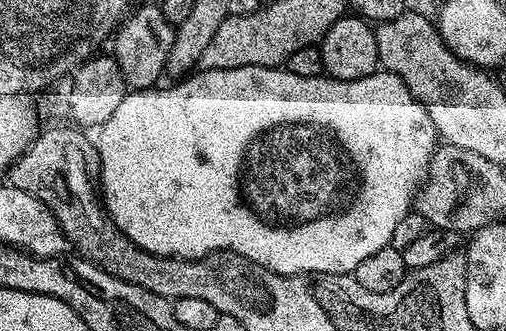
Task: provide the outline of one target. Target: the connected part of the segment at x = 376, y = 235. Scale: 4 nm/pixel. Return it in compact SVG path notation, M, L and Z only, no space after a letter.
M248 65L247 67L239 67L238 69L207 69L197 71L178 81L181 82L179 82L178 85L171 86L170 89L154 87L151 89L139 89L126 92L123 103L119 103L119 107L115 107L115 112L111 115L111 119L107 119L107 123L103 123L95 133L97 160L99 162L99 197L103 202L103 209L107 214L108 220L113 221L115 227L119 227L123 231L123 235L127 235L127 239L131 239L131 243L135 243L140 249L150 253L152 257L171 257L182 261L196 261L210 255L220 254L222 251L226 253L237 253L240 257L245 257L247 260L253 261L257 265L267 267L279 275L295 275L296 273L352 274L353 269L359 267L359 263L363 263L363 259L375 255L375 251L383 251L384 249L390 248L389 240L391 239L391 235L395 235L395 226L398 225L399 219L403 219L403 215L407 215L411 212L411 206L415 201L415 194L422 188L423 182L429 176L429 164L439 144L437 129L433 126L431 115L413 98L411 91L403 83L403 79L399 79L394 73L378 71L367 75L363 79L340 81L328 75L322 75L320 77L295 75L284 67Z

